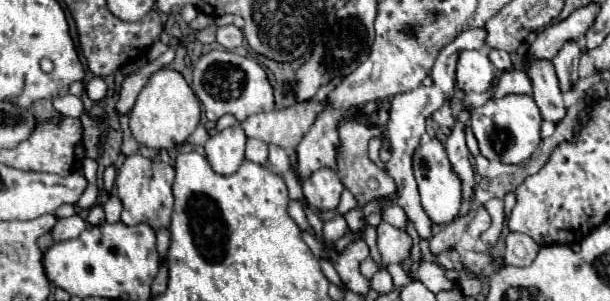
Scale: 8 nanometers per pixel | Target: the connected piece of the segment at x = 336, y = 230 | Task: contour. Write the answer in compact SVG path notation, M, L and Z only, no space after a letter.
M334 218L330 222L324 222L324 238L330 242L342 238L346 234L346 230L348 230L348 226L346 226L344 218Z

